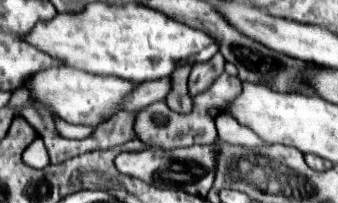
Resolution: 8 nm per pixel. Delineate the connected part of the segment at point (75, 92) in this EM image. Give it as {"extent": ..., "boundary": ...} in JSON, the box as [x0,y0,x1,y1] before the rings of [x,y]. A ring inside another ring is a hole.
{"extent":[26,68,136,126],"boundary":[[[50,68],[44,72],[38,72],[28,80],[26,84],[32,90],[32,98],[52,106],[56,114],[60,114],[70,124],[88,124],[98,126],[104,120],[108,120],[112,114],[120,112],[126,104],[126,98],[136,88],[130,80],[116,78],[116,76],[98,76],[90,72],[80,72],[76,68]]]}

